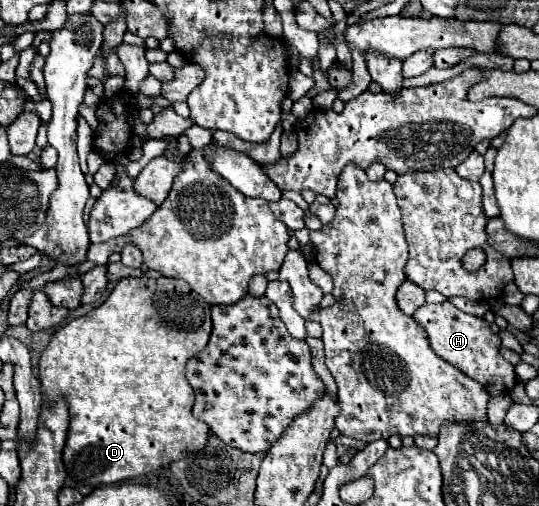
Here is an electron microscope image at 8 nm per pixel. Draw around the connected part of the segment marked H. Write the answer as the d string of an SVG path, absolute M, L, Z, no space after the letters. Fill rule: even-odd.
M407 280L397 290L397 304L409 316L415 314L415 310L419 308L413 318L427 330L431 348L443 360L447 360L453 366L457 366L463 374L467 374L469 378L481 382L491 396L507 394L513 388L513 384L515 384L515 370L499 354L501 340L499 340L497 334L491 332L489 324L483 318L475 318L471 314L455 310L455 306L451 306L449 300L445 300L441 304L425 304L425 292L419 290L419 286L415 286L413 282L407 282Z

